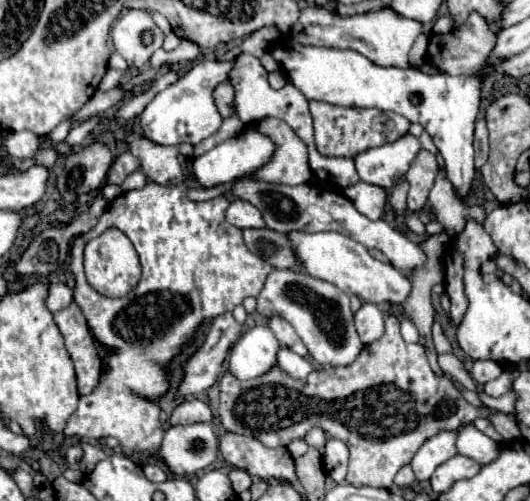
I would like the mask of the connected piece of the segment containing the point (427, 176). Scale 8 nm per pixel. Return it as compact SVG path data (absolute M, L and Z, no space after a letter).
M420 150L418 156L416 156L416 160L410 164L410 170L406 172L406 180L410 184L408 208L412 212L424 208L424 204L428 200L428 194L432 190L436 174L438 174L436 156L430 154L430 152L426 152L426 150Z

